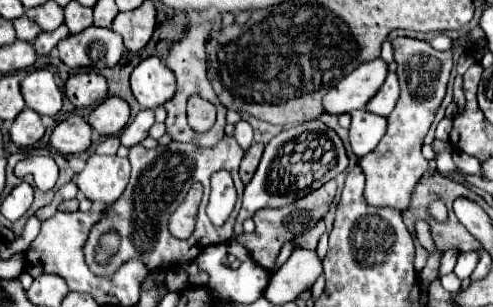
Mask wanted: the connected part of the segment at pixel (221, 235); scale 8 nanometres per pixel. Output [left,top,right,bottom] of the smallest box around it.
[84,136,245,276]

